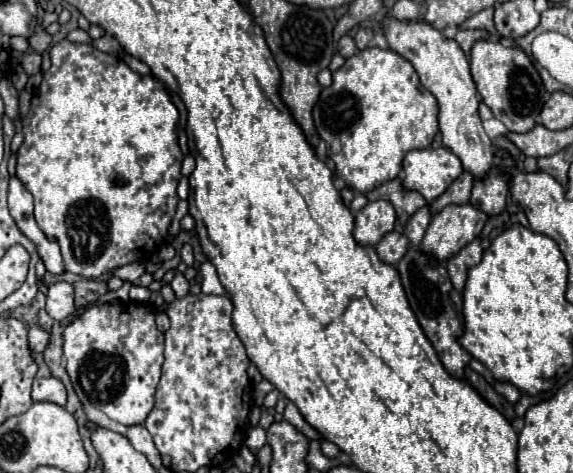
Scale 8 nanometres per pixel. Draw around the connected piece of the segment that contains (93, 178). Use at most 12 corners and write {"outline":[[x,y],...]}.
{"outline":[[51,48],[17,152],[37,226],[99,278],[171,242],[163,82]]}

